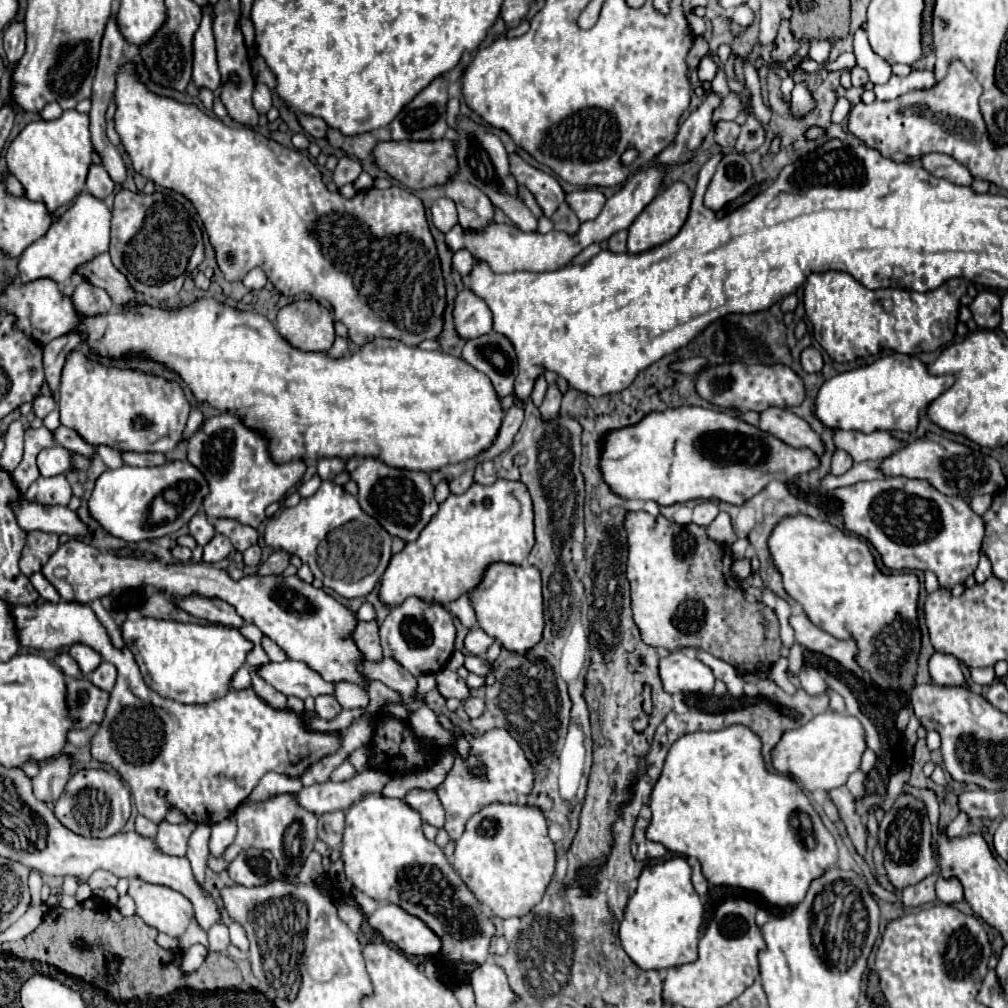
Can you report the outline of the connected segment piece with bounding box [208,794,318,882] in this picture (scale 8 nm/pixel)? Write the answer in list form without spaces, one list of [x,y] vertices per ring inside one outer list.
[[[292,794],[272,796],[266,802],[258,804],[244,804],[236,810],[237,834],[234,844],[224,852],[221,858],[210,858],[208,866],[214,872],[226,870],[228,864],[245,848],[260,848],[270,850],[272,856],[278,862],[278,870],[286,882],[298,882],[300,868],[306,860],[306,856],[312,852],[316,838],[316,816],[312,812],[306,812],[302,806],[298,806],[292,798]]]

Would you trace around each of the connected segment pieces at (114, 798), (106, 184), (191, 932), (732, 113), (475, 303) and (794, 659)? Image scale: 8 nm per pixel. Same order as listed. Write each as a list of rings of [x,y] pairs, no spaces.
[[[80,770],[76,772],[62,796],[54,804],[54,816],[74,834],[88,838],[108,838],[118,834],[130,818],[130,792],[118,774],[106,770]]]
[[[90,164],[88,176],[86,176],[86,190],[100,200],[104,200],[108,194],[114,192],[114,182],[110,180],[108,172],[100,164]]]
[[[192,920],[190,928],[186,930],[186,934],[184,934],[182,940],[180,940],[180,948],[182,948],[182,950],[188,950],[188,948],[190,948],[192,944],[196,944],[196,942],[200,942],[200,944],[203,944],[203,946],[208,949],[207,934],[202,932],[202,928],[198,928],[196,920]]]
[[[730,92],[726,96],[726,100],[720,104],[720,108],[714,110],[714,122],[718,122],[718,120],[736,120],[740,110],[742,110],[742,102],[740,102],[738,94]]]
[[[460,290],[454,300],[454,330],[460,338],[478,338],[492,330],[492,312],[486,302],[470,290]]]
[[[794,644],[792,648],[790,648],[790,656],[788,656],[788,662],[790,662],[790,674],[798,674],[800,672],[800,668],[802,668],[802,664],[804,664],[804,660],[802,660],[802,648],[798,646],[798,644]]]

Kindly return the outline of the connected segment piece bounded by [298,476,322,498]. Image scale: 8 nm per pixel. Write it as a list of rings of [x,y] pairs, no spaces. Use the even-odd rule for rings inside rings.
[[[314,476],[314,478],[310,478],[308,482],[304,482],[304,484],[300,484],[300,488],[298,488],[298,492],[300,492],[300,496],[302,498],[306,498],[306,496],[312,496],[316,490],[318,490],[318,486],[320,486],[320,476]]]

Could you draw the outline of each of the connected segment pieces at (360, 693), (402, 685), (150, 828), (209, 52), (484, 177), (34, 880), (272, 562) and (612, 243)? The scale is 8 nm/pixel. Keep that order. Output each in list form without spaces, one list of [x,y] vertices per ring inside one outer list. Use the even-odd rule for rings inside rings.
[[[334,682],[334,696],[342,708],[364,708],[368,694],[352,682]]]
[[[382,658],[380,662],[362,660],[362,662],[356,664],[356,670],[366,680],[380,680],[386,686],[400,692],[404,702],[406,702],[406,708],[410,712],[418,710],[424,704],[422,700],[412,700],[412,692],[416,688],[416,678],[410,676],[410,672],[406,672],[406,668],[402,668],[394,658]]]
[[[144,816],[136,818],[136,832],[138,834],[142,834],[142,836],[154,836],[156,830],[158,830],[158,826],[154,822],[150,822],[148,818],[144,818]]]
[[[208,2],[202,6],[202,22],[192,40],[194,48],[194,66],[192,78],[198,88],[216,90],[220,84],[220,72],[216,64],[216,50],[214,50],[214,36],[212,36],[212,4]]]
[[[458,118],[458,128],[456,128],[456,150],[458,150],[458,162],[460,162],[460,176],[464,180],[468,180],[470,184],[474,184],[476,188],[480,188],[490,202],[500,208],[520,230],[524,232],[534,232],[538,226],[538,220],[534,218],[534,214],[530,212],[530,208],[518,198],[518,182],[514,180],[514,176],[510,174],[510,166],[508,166],[508,154],[502,146],[502,142],[498,140],[498,136],[488,134],[482,126],[474,124],[468,118]]]
[[[34,870],[30,872],[30,888],[32,888],[32,900],[34,900],[30,906],[34,906],[34,904],[40,902],[40,888],[42,888],[42,878]]]
[[[276,550],[270,554],[270,558],[266,562],[260,564],[258,568],[258,574],[262,576],[268,576],[268,574],[282,574],[286,570],[286,566],[290,564],[290,552],[286,550]]]
[[[626,230],[612,234],[610,240],[608,240],[608,248],[610,248],[612,252],[626,252],[626,236],[628,236]]]

